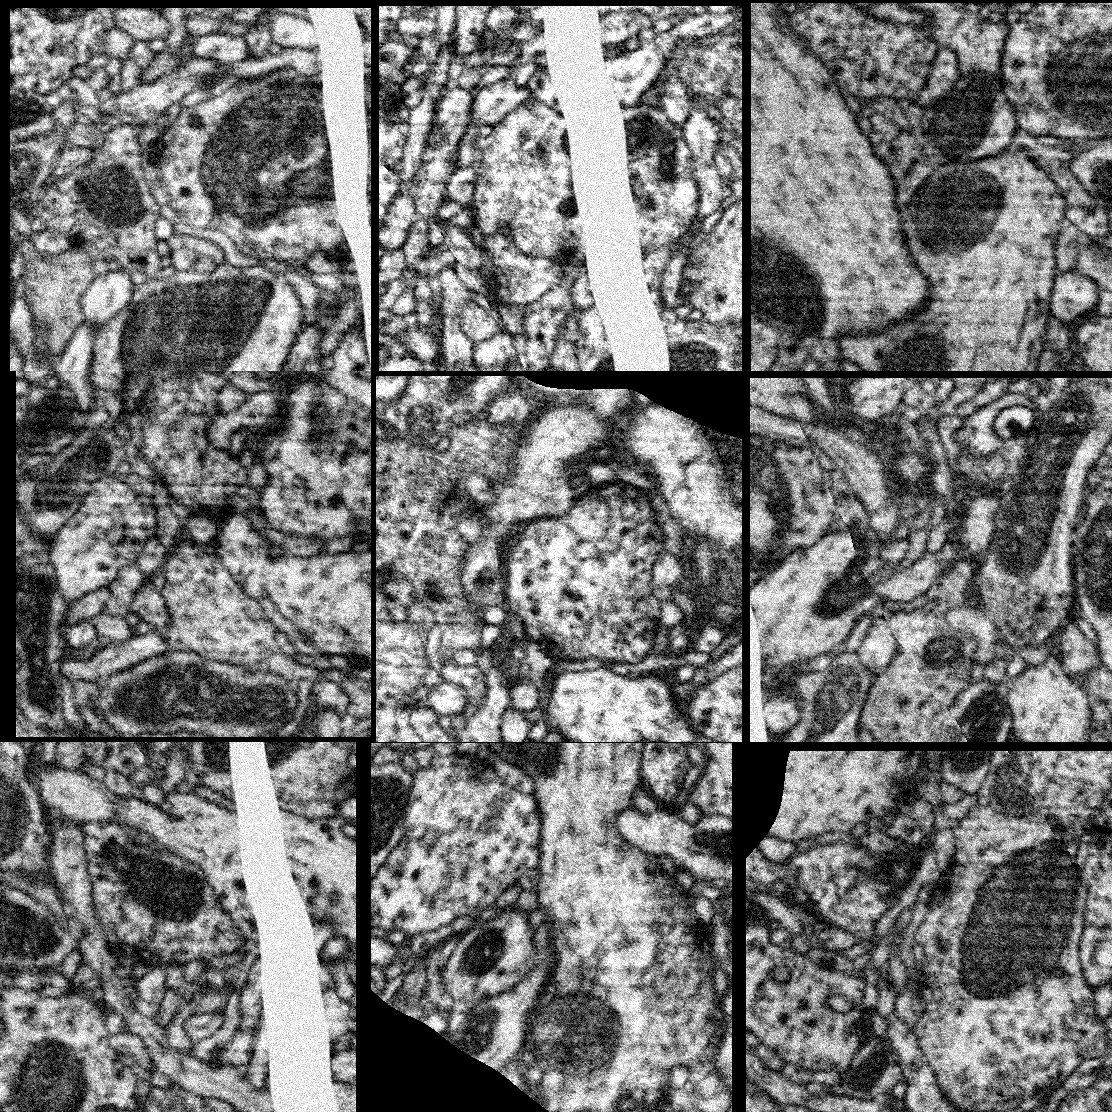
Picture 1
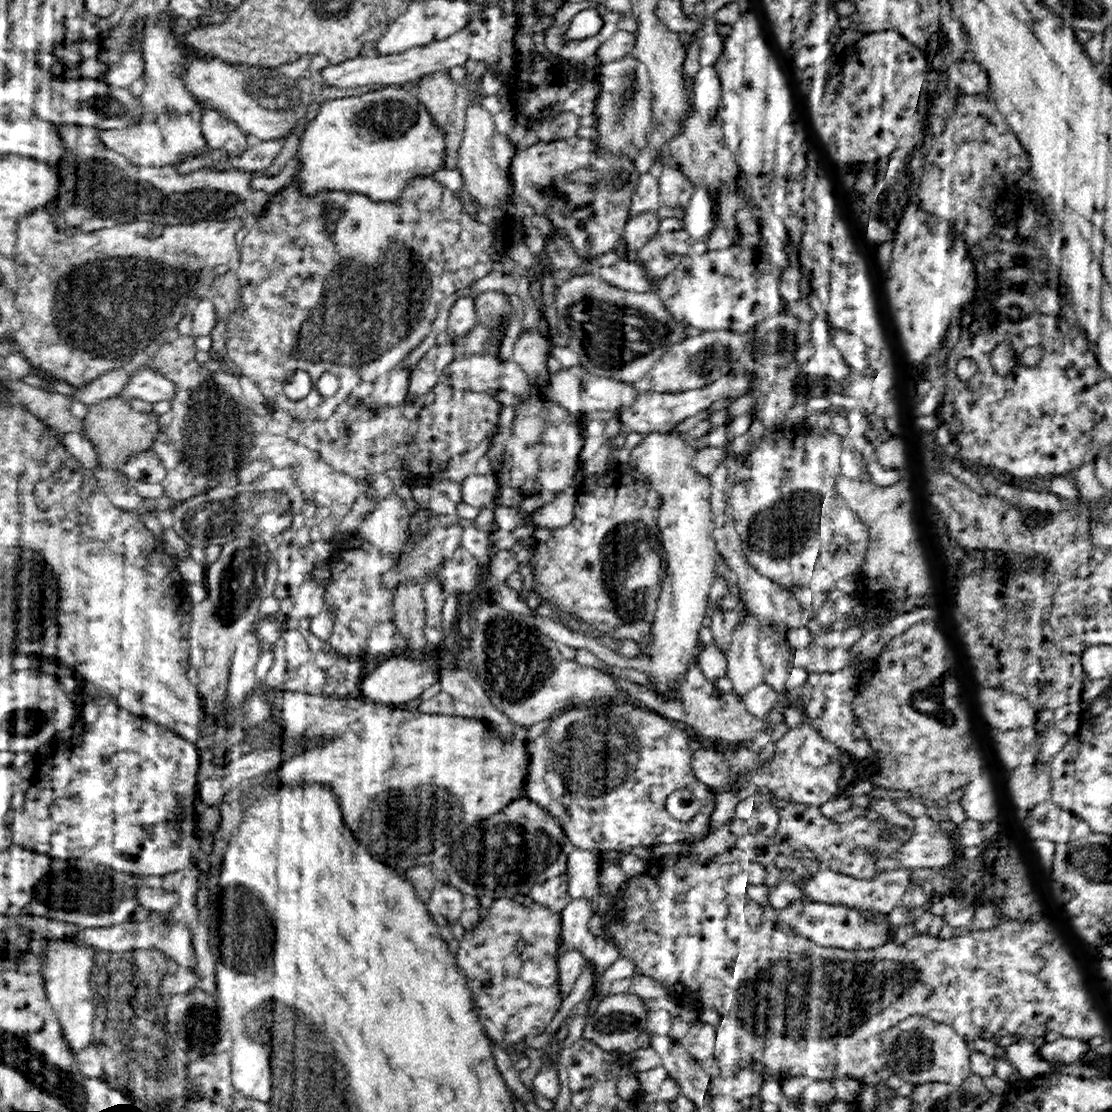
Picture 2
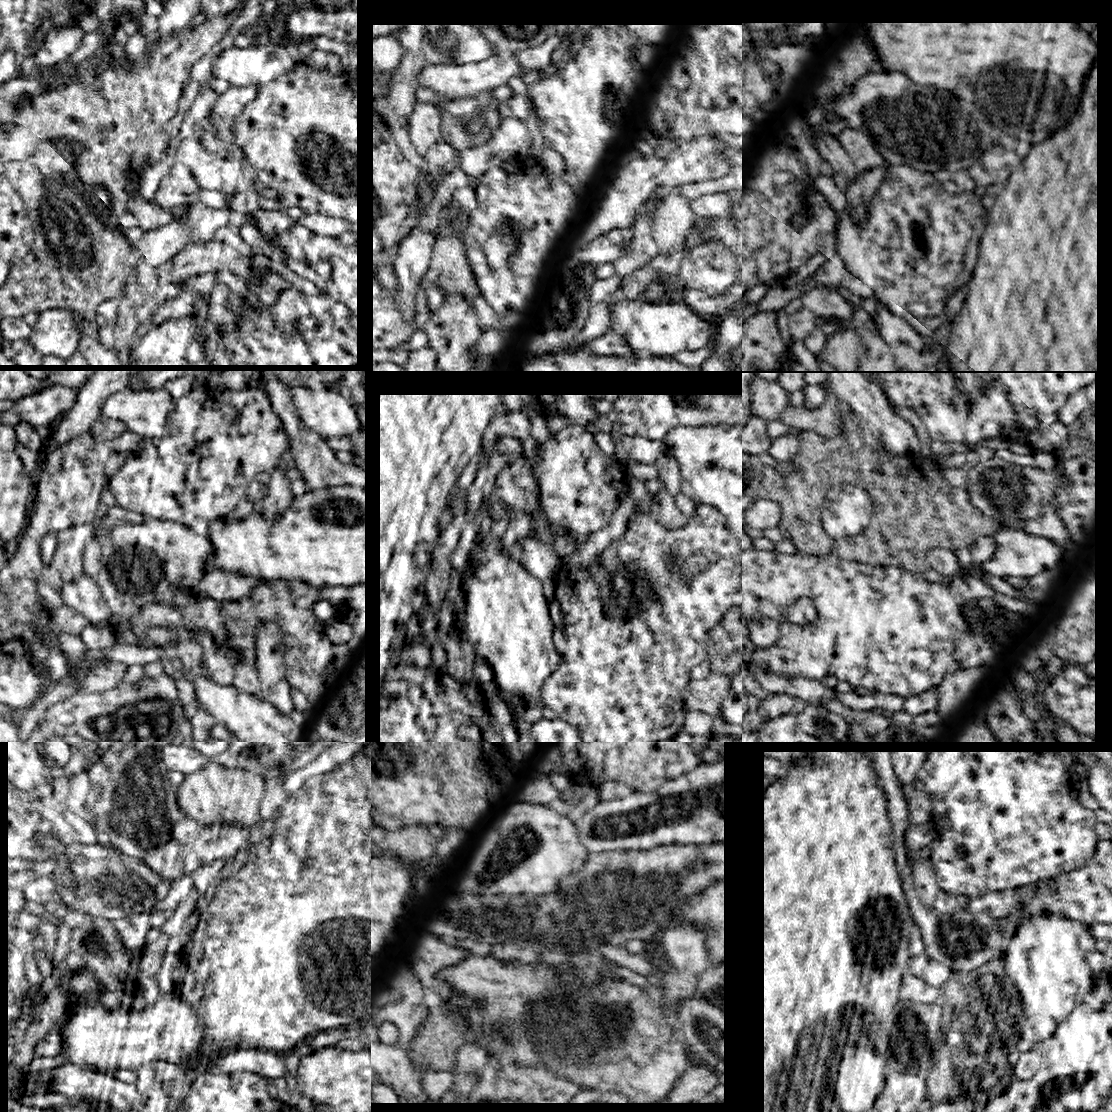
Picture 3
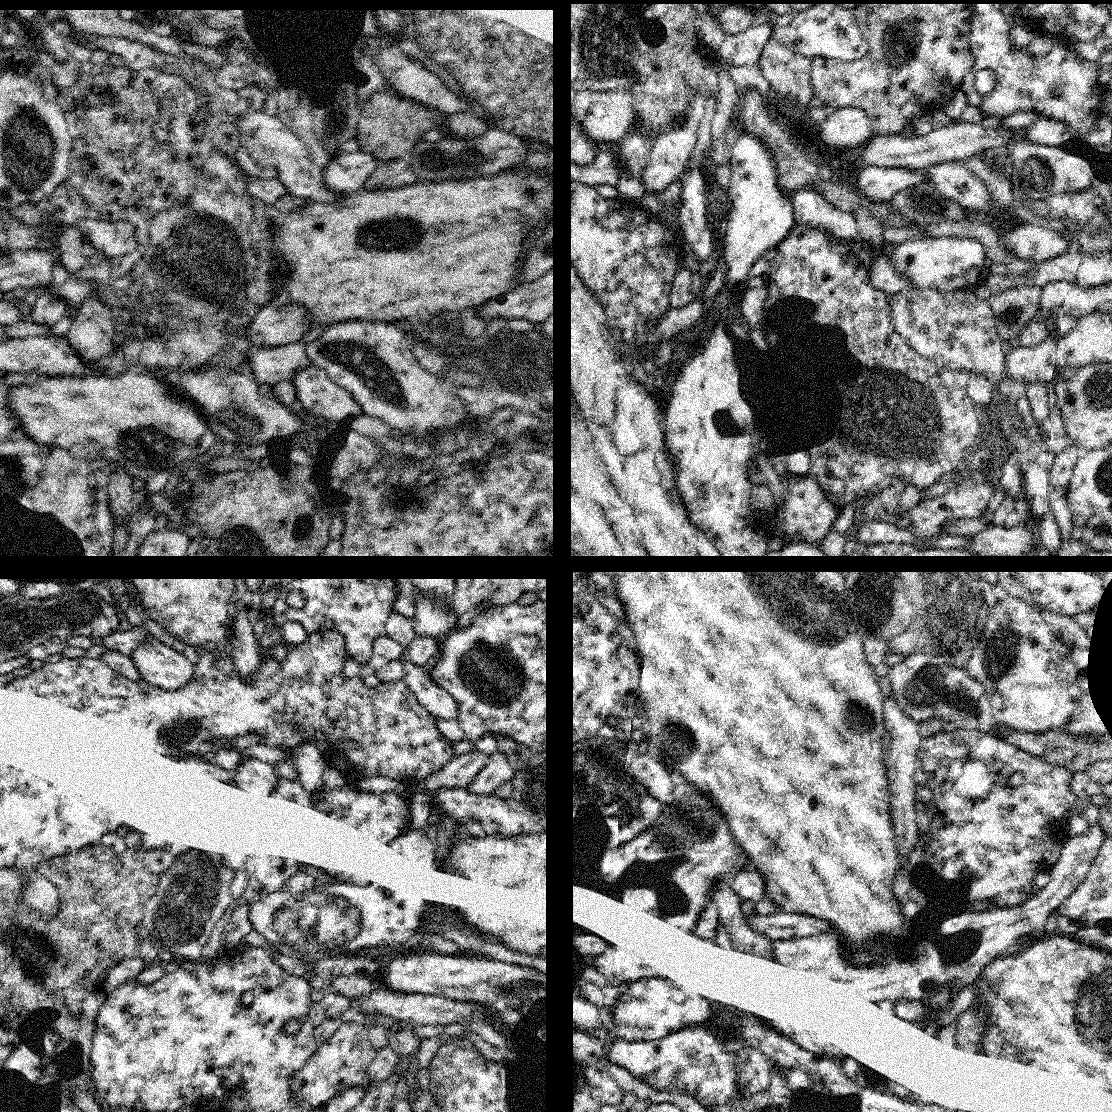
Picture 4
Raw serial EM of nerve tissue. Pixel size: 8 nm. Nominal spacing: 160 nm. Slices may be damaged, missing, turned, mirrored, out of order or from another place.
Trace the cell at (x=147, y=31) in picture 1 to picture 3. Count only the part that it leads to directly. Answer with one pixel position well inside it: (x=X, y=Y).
(x=676, y=215)

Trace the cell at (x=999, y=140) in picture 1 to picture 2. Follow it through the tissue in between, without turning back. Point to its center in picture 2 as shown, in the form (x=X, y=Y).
(x=503, y=857)

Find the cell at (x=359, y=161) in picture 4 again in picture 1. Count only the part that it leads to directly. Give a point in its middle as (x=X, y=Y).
(x=108, y=293)

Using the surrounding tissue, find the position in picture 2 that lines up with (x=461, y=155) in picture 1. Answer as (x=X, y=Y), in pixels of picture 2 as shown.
(x=887, y=824)

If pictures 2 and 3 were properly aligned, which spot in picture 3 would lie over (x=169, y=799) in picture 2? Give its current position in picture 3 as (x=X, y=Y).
(x=949, y=811)

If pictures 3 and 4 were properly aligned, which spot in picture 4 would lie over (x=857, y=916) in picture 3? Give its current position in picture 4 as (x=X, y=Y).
(x=842, y=726)

